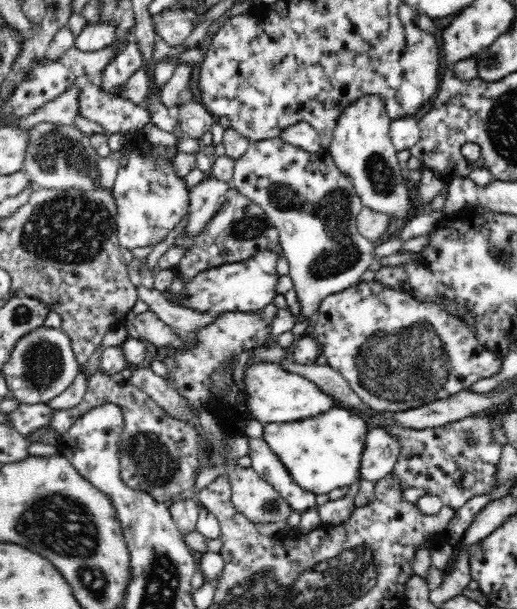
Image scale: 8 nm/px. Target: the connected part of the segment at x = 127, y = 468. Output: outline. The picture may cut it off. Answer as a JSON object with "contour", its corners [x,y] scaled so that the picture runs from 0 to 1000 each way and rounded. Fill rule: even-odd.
{"contour":[[[191,601],[178,612],[170,642],[162,657],[137,672],[106,675],[104,693],[93,701],[81,701],[64,714],[54,714],[52,724],[64,727],[83,708],[106,704],[112,714],[135,704],[162,678],[174,672],[221,662],[234,668],[240,678],[244,700],[232,718],[232,760],[236,788],[259,803],[275,805],[302,818],[308,824],[327,826],[333,818],[360,803],[373,801],[387,775],[381,755],[381,711],[387,704],[369,704],[358,693],[331,685],[302,658],[296,658],[280,642],[246,629],[226,632],[213,616]]]}

